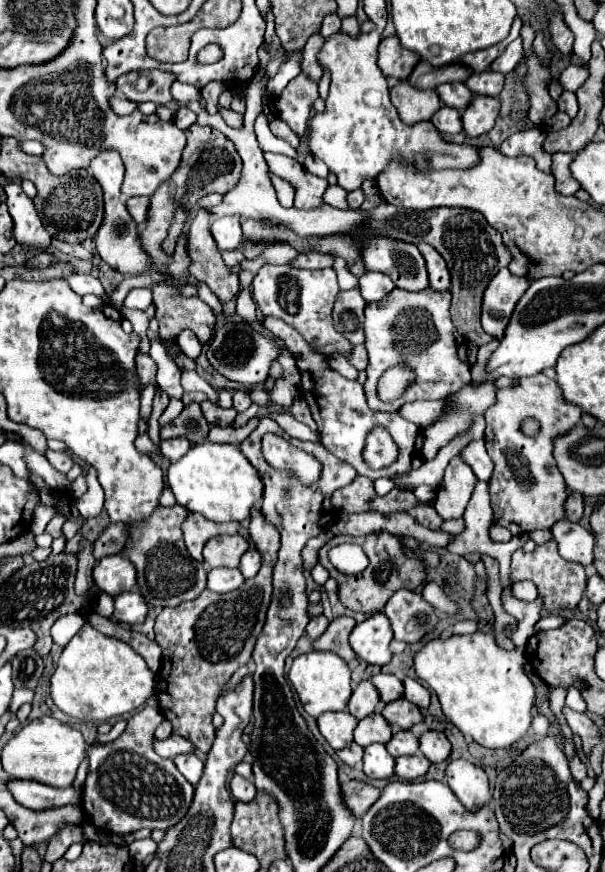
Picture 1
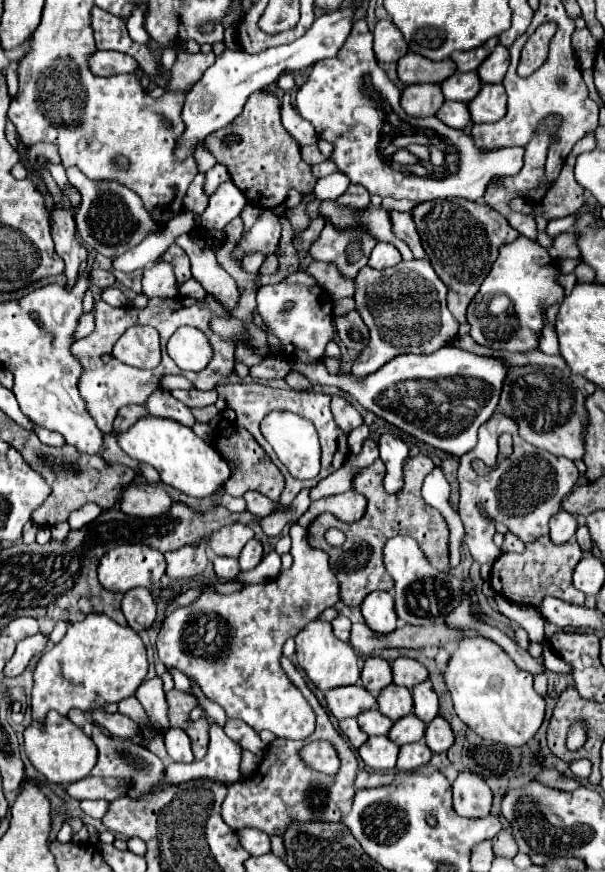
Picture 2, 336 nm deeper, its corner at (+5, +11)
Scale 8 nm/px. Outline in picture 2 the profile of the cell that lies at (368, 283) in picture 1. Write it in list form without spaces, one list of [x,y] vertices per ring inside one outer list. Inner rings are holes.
[[[378,242],[370,254],[370,260],[368,260],[368,266],[370,268],[376,268],[376,270],[382,270],[382,268],[392,268],[400,262],[400,252],[392,246],[392,244],[384,244],[384,242]]]

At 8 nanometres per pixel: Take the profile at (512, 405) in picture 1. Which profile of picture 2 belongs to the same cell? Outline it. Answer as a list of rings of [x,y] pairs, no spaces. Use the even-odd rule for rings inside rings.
[[[496,410],[494,416],[486,424],[482,424],[478,430],[478,446],[460,458],[460,468],[458,468],[458,482],[460,482],[458,514],[466,528],[464,542],[472,558],[478,564],[494,564],[494,560],[502,554],[500,548],[492,542],[492,536],[496,532],[494,522],[506,524],[508,530],[512,530],[524,542],[530,542],[530,540],[536,540],[538,536],[548,534],[548,520],[556,512],[560,512],[562,500],[574,490],[576,480],[578,480],[578,468],[574,466],[572,460],[554,456],[550,452],[542,452],[534,448],[532,444],[526,444],[518,436],[518,424],[510,416],[500,414]],[[502,432],[512,434],[514,452],[506,460],[498,462],[492,468],[492,472],[484,476],[474,474],[470,462],[474,458],[496,458],[496,442]],[[478,504],[482,504],[482,510],[486,510],[494,520],[484,518]]]

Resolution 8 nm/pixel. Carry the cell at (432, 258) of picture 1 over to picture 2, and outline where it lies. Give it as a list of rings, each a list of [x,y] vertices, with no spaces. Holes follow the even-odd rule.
[[[390,210],[390,218],[392,218],[392,228],[394,228],[396,236],[402,238],[402,240],[410,246],[414,258],[426,258],[426,252],[424,252],[424,248],[422,248],[422,244],[420,244],[420,236],[418,236],[418,232],[416,232],[412,214],[410,214],[410,212]]]

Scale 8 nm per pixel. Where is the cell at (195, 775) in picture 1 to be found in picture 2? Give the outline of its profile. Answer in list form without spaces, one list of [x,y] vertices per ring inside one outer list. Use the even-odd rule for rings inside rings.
[[[170,728],[164,734],[164,742],[166,742],[166,752],[174,762],[192,762],[192,750],[190,750],[190,738],[186,736],[184,730],[180,728]]]

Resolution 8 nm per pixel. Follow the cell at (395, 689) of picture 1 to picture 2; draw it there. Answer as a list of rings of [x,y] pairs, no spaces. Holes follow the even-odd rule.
[[[396,658],[392,662],[392,678],[394,678],[396,686],[414,688],[416,684],[420,684],[428,678],[428,670],[412,658]]]

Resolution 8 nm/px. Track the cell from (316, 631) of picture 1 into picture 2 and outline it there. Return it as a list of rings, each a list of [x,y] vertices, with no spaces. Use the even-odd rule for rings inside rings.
[[[336,616],[330,624],[332,624],[332,632],[334,632],[340,640],[348,640],[348,634],[350,634],[350,626],[352,626],[352,622],[350,622],[346,616]]]

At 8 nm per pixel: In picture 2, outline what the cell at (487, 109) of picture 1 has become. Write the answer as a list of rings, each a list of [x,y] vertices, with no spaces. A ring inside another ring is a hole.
[[[484,84],[478,96],[468,102],[470,116],[476,124],[498,122],[506,114],[506,92],[502,84]]]

